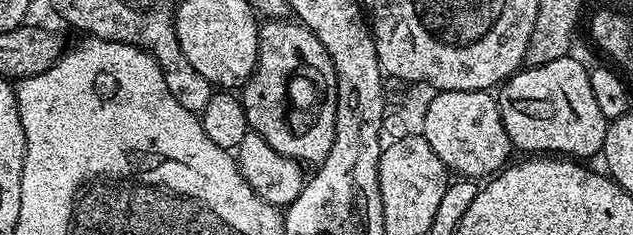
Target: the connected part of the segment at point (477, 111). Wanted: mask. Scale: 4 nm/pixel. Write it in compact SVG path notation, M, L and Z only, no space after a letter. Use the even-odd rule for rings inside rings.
M441 90L429 97L425 125L422 137L436 150L436 158L451 173L462 178L490 178L507 167L511 159L512 145L508 138L508 130L504 130L504 122L500 118L498 101L489 91L473 92L472 90L452 90L444 92Z

